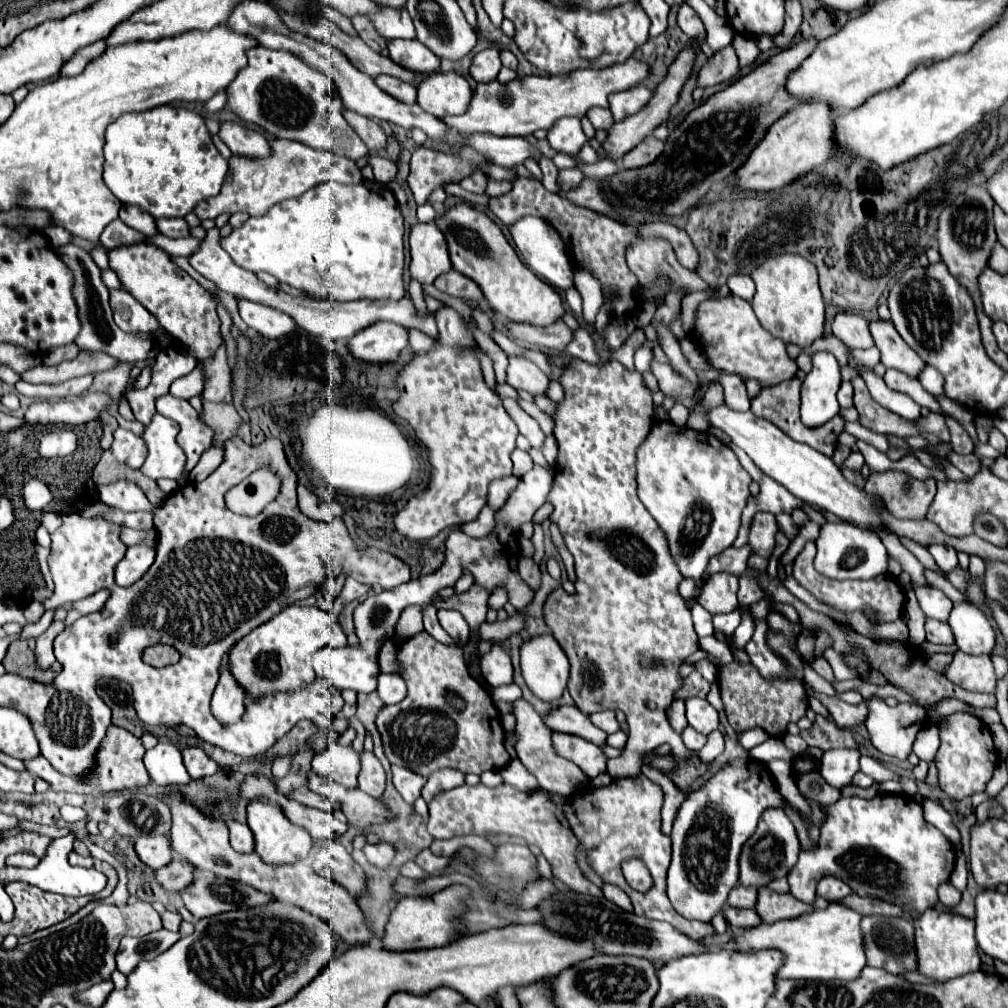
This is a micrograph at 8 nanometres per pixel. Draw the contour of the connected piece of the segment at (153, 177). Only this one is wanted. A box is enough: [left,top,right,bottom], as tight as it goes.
[103,105,227,219]

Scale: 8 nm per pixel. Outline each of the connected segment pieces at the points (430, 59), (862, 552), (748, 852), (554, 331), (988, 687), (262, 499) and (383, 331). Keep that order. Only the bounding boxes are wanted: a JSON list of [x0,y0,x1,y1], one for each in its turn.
[[387,39,441,75],[815,523,887,579],[739,809,801,889],[507,321,573,353],[945,651,995,693],[229,465,281,515],[349,321,409,363]]

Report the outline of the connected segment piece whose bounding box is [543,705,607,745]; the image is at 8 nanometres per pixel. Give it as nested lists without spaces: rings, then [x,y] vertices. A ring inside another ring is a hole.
[[[561,705],[561,707],[553,709],[551,713],[543,715],[543,721],[545,721],[545,725],[549,725],[551,731],[577,735],[595,745],[605,745],[607,735],[601,733],[601,729],[597,729],[595,725],[591,725],[589,717],[585,713],[581,713],[575,705]]]

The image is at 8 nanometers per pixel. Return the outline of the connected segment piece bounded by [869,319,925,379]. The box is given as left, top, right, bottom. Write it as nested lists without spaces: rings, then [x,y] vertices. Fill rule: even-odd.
[[[879,319],[869,323],[869,327],[877,349],[881,351],[881,363],[887,369],[897,369],[917,379],[925,363],[921,361],[921,357],[917,357],[917,353],[913,353],[913,349],[909,349],[909,345],[905,345],[905,341],[901,341],[901,335],[893,329],[891,321]]]

